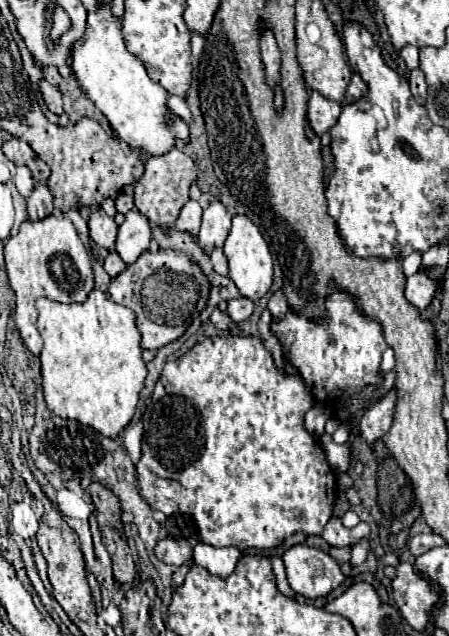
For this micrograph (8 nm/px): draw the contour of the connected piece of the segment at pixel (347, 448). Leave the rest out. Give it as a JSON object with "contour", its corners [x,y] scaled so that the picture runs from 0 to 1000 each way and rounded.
{"contour":[[[717,682],[713,686],[713,698],[717,698],[717,708],[726,714],[731,730],[748,742],[771,742],[780,736],[780,720],[784,720],[784,701],[780,701],[780,695],[753,701],[753,698],[739,695],[739,689],[731,682]]]}

